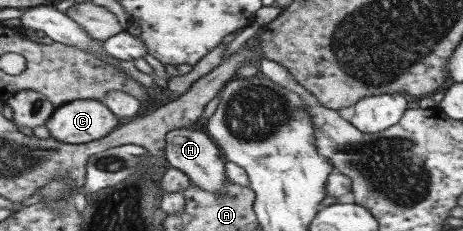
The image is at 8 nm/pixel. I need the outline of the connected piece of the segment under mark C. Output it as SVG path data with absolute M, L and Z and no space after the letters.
M77 99L55 108L45 126L60 142L86 144L116 129L118 118L100 100Z

